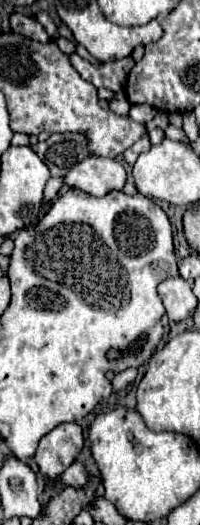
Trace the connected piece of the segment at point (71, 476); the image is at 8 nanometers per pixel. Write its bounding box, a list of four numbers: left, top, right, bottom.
[62,462,90,488]

